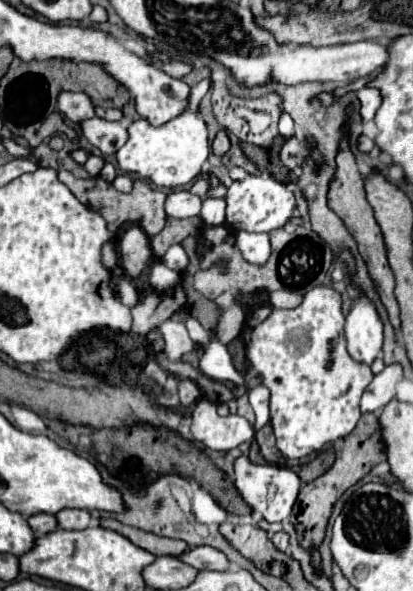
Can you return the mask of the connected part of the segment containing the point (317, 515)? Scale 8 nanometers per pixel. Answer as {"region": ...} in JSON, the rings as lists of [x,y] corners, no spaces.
{"region":[[[363,413],[359,419],[359,425],[347,437],[335,441],[333,447],[335,447],[335,463],[321,477],[301,487],[299,499],[291,513],[291,521],[295,523],[299,543],[309,551],[319,547],[319,543],[323,541],[325,527],[333,511],[333,503],[341,497],[341,493],[347,491],[351,485],[355,485],[359,479],[363,479],[371,471],[371,467],[375,467],[375,463],[381,463],[387,459],[385,445],[381,439],[379,417],[375,413]]]}

